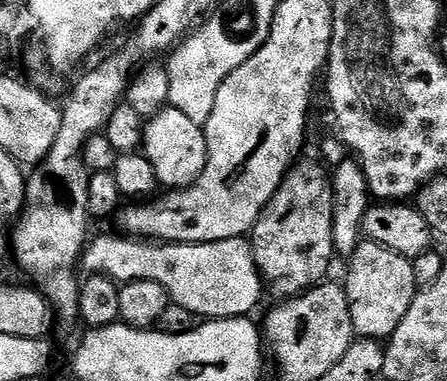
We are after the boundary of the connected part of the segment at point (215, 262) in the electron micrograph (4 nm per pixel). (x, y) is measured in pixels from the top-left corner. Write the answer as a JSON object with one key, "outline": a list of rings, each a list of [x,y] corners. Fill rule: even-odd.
{"outline":[[[130,235],[95,237],[88,240],[81,258],[88,274],[100,273],[116,283],[156,281],[165,287],[172,302],[199,319],[245,317],[265,297],[265,282],[255,266],[251,242],[246,236],[213,243],[160,243]]]}

